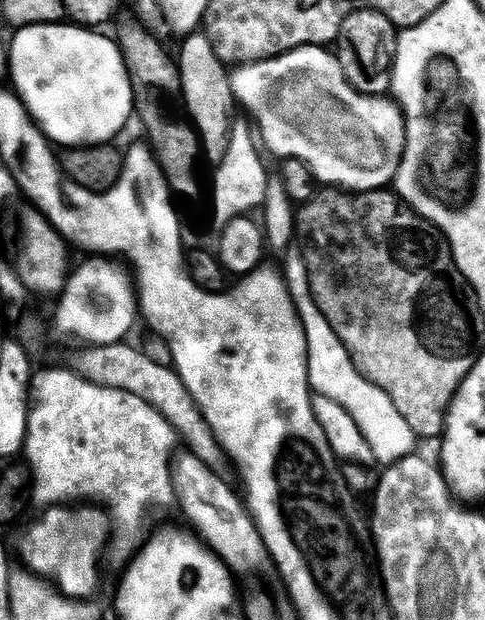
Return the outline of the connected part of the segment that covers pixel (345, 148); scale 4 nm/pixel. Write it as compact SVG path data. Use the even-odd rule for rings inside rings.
M301 46L297 50L283 54L285 59L293 59L295 55L313 55L305 67L301 63L289 63L281 75L270 75L266 60L240 64L241 67L230 72L229 83L234 102L250 114L250 120L256 127L260 142L269 148L269 135L265 131L285 131L285 135L305 135L305 139L313 139L313 143L321 143L321 155L329 155L333 159L333 167L349 167L349 171L365 171L365 175L377 175L377 183L369 183L369 191L382 190L394 182L394 169L400 163L400 154L405 148L405 121L402 110L392 98L386 96L359 94L346 80L342 66L334 52L319 46ZM259 63L265 71L259 73Z

